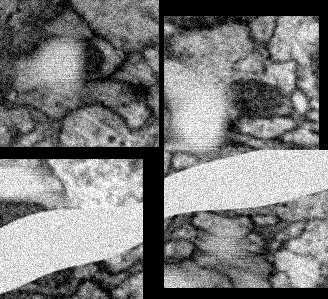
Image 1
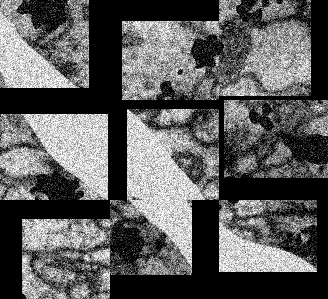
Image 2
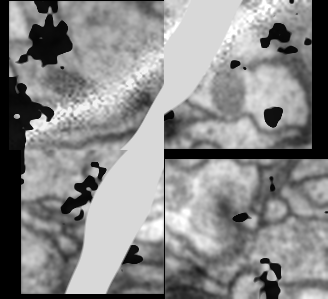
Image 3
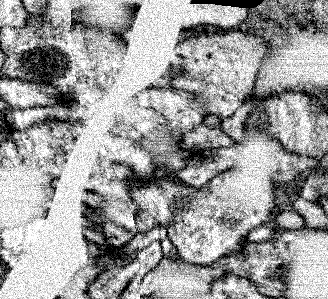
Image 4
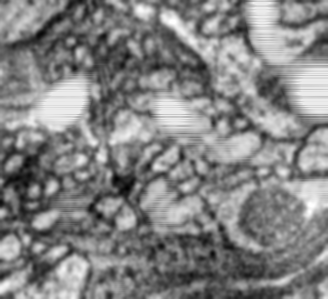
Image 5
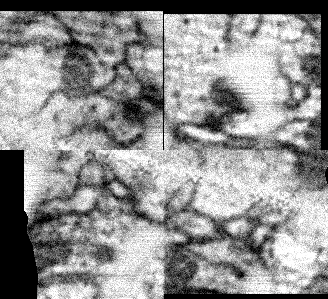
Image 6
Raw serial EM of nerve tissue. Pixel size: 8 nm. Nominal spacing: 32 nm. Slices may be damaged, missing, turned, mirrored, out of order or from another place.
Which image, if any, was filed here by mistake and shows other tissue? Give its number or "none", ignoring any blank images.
5

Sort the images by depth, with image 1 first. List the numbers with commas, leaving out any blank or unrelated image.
1, 4, 6, 3, 2

